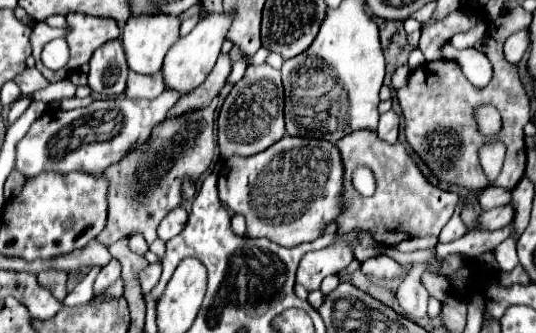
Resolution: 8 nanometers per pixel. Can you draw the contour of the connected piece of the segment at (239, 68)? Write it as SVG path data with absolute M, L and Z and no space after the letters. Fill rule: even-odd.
M243 55L239 61L235 61L233 71L231 71L229 79L227 79L229 83L237 83L237 81L239 81L239 79L245 75L245 69L247 69L247 65L249 65L249 63L247 63L247 59L249 59L249 57L247 57L247 55Z

